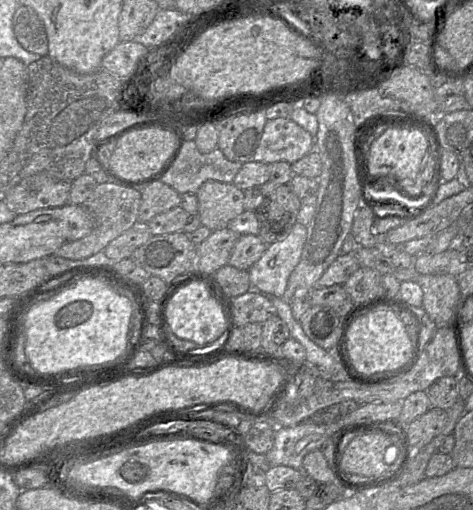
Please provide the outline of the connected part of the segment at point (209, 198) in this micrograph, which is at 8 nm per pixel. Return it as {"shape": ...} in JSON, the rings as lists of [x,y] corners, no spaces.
{"shape":[[[206,181],[196,192],[196,197],[201,225],[211,231],[226,228],[230,221],[244,212],[244,191],[238,189],[233,183]]]}

